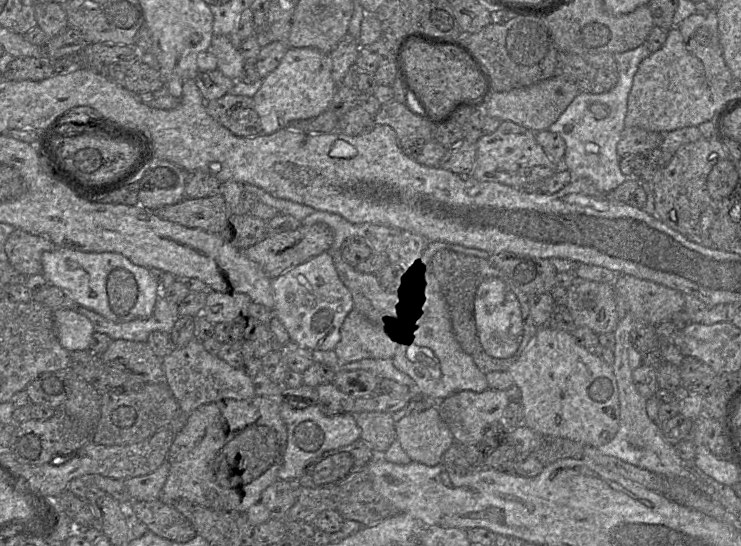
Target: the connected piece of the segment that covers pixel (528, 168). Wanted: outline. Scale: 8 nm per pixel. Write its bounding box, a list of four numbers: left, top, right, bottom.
[470,121,558,187]

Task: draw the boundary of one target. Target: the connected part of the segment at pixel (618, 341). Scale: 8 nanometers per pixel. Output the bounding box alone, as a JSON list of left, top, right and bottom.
[599,313,690,482]

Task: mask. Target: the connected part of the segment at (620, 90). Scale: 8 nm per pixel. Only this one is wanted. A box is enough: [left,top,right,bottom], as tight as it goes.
[548,44,651,194]

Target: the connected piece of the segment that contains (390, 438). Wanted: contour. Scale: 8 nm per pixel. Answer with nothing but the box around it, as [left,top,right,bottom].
[355,412,396,455]

